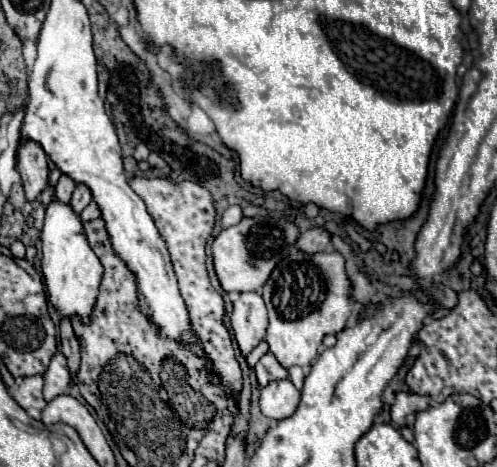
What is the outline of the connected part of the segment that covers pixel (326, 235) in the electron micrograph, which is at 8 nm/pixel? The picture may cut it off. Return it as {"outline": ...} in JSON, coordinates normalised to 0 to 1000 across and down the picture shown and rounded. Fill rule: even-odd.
{"outline":[[[632,484],[632,488],[616,493],[616,497],[604,505],[600,531],[604,531],[604,535],[616,535],[616,540],[624,540],[624,544],[660,535],[660,531],[664,531],[664,497],[656,497],[652,488]]]}

